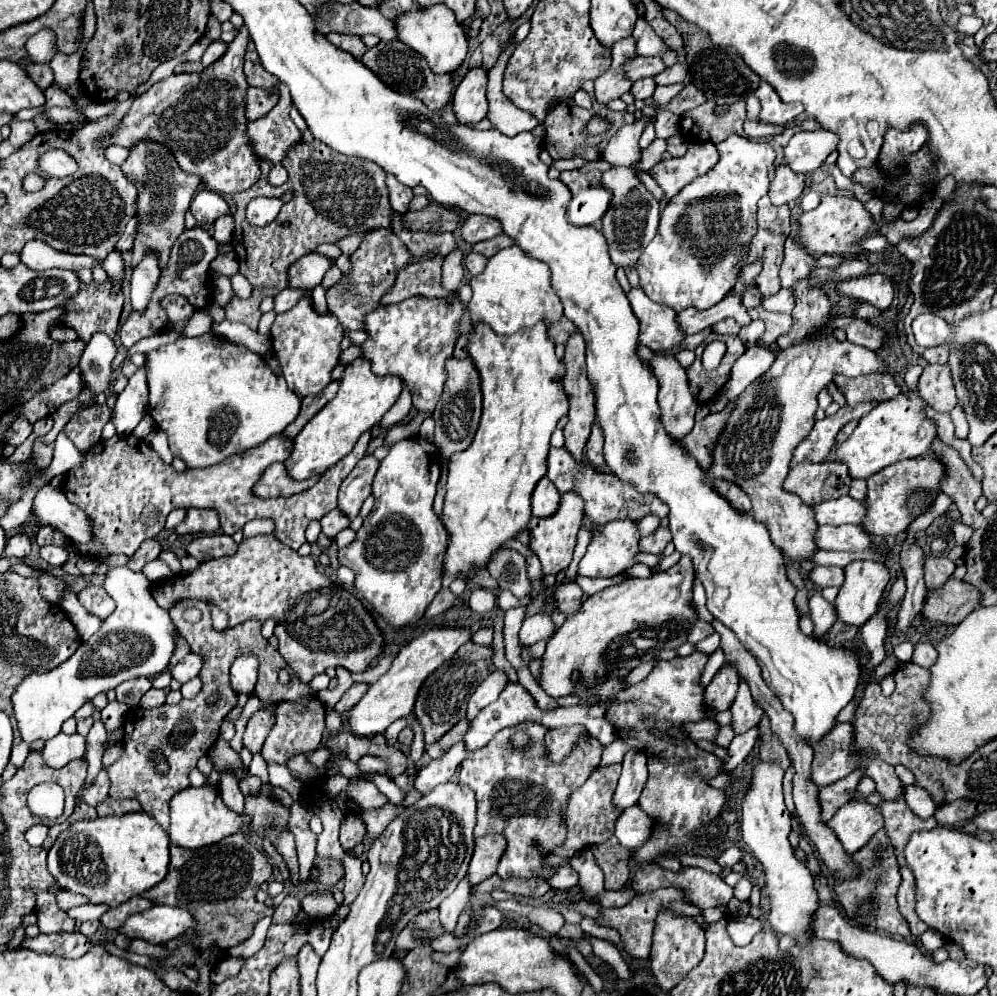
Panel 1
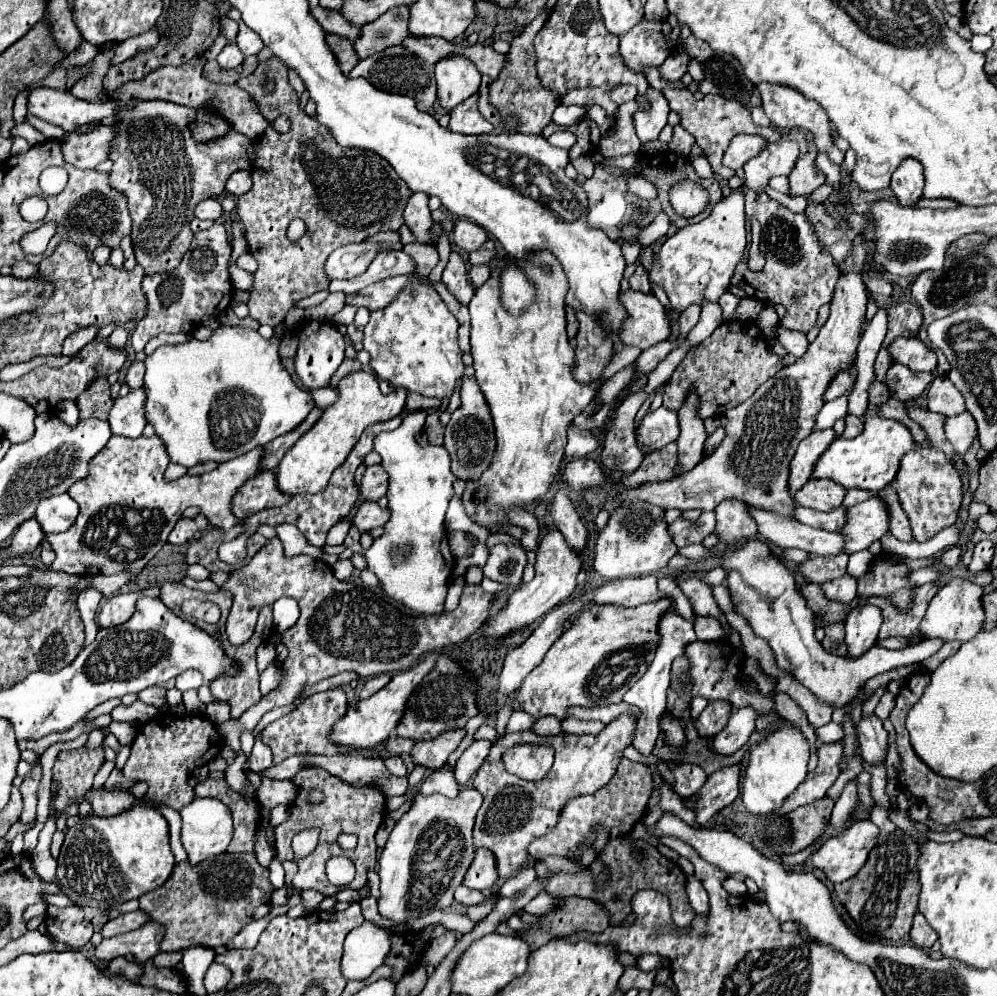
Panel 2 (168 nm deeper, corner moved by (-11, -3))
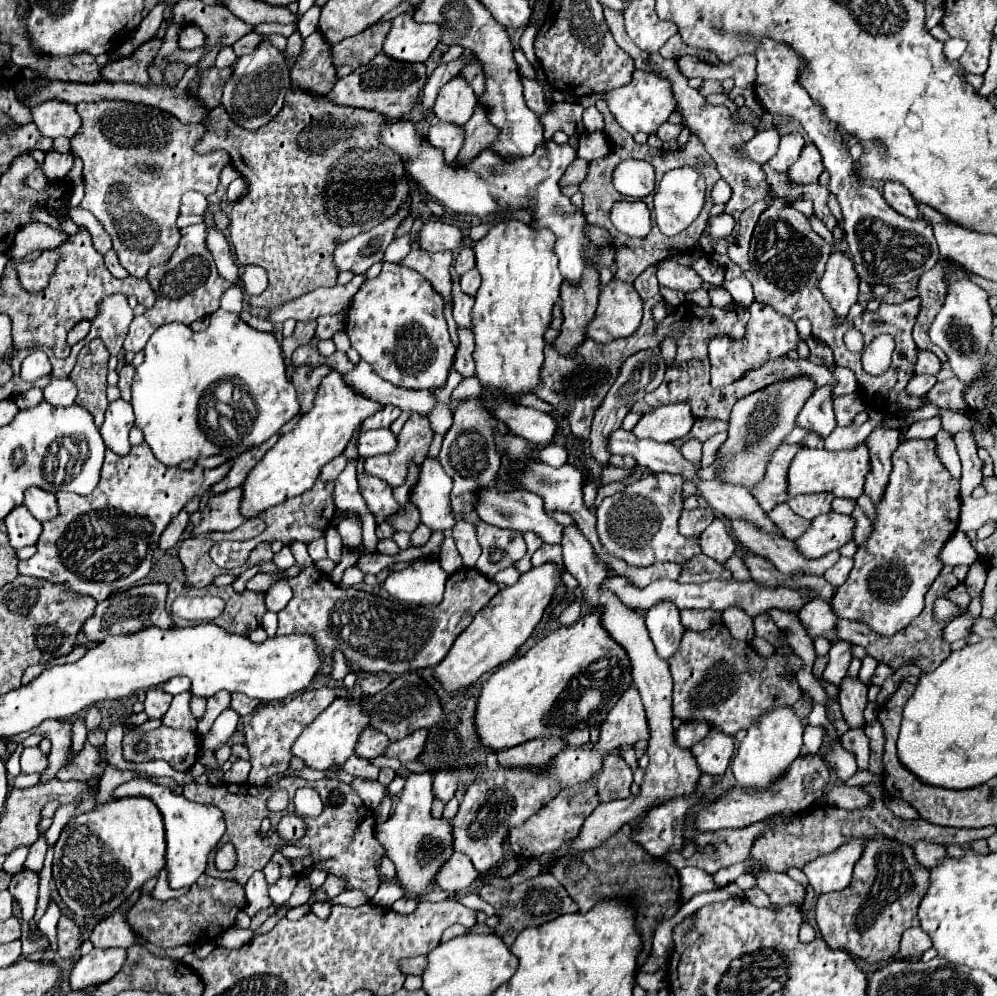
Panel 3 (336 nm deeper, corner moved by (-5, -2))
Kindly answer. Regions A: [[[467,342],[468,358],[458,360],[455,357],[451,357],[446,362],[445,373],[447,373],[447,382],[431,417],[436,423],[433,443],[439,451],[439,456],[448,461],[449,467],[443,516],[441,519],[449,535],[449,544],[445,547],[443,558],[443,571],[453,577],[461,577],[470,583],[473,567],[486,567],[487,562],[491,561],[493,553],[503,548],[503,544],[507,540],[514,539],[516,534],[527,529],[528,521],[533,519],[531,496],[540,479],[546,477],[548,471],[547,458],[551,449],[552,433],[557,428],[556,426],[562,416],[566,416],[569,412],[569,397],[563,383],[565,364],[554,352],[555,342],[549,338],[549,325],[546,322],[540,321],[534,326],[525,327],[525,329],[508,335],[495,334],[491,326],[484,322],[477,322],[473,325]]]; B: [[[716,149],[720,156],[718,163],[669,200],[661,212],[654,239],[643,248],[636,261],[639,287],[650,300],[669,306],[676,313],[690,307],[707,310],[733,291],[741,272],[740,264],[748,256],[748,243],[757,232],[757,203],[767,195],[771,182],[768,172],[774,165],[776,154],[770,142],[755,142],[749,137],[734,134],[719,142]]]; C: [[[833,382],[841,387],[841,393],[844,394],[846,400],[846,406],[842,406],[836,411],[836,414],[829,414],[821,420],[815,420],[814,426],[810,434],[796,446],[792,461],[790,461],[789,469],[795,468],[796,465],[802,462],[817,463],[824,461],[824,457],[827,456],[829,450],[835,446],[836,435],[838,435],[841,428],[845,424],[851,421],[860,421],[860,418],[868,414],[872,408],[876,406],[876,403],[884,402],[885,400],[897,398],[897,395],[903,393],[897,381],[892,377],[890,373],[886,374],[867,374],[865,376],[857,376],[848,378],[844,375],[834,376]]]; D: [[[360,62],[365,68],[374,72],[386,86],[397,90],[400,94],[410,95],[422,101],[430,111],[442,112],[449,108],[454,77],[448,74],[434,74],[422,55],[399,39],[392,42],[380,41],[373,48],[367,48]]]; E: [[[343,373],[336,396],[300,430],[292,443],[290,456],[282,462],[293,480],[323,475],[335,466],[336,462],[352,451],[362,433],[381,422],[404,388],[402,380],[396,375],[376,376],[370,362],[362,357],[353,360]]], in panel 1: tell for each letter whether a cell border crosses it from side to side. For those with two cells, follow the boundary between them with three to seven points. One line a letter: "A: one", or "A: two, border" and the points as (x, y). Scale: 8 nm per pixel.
A: two, border (468, 356), (478, 372), (482, 409), (471, 444), (463, 451), (454, 453), (448, 461)
B: one
C: two, border (846, 403), (854, 404), (870, 400), (875, 403)
D: one
E: one

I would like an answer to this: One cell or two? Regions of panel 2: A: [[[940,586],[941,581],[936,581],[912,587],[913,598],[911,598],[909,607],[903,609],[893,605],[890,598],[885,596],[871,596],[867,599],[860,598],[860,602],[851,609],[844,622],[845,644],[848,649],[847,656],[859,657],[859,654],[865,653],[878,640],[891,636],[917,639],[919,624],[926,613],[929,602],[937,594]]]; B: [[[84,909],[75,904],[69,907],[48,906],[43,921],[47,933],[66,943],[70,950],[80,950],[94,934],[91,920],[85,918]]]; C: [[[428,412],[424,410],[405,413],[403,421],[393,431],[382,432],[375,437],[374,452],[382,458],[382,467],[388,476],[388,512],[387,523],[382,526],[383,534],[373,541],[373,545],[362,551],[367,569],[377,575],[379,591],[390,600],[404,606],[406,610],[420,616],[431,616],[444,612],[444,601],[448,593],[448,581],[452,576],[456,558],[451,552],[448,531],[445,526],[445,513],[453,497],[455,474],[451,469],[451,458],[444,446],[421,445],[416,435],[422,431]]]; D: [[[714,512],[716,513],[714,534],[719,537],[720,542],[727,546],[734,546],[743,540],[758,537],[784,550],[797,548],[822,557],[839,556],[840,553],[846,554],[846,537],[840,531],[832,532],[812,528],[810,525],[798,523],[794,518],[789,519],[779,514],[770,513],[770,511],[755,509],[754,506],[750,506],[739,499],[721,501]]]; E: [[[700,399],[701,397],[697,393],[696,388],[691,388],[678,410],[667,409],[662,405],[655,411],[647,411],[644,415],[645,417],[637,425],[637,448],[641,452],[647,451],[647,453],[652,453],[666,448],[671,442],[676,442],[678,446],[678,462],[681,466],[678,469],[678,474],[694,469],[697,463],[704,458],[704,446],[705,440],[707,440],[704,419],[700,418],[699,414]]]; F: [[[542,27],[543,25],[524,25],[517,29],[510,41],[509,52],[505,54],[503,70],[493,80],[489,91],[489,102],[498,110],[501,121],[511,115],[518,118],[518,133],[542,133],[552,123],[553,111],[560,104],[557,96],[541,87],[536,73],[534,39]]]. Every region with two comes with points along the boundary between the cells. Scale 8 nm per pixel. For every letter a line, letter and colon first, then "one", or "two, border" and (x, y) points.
A: two, border (866, 599), (867, 602), (874, 604), (881, 611), (882, 620), (877, 634), (878, 639)
B: one
C: one
D: two, border (749, 505), (748, 508), (756, 523), (757, 536)
E: two, border (676, 410), (679, 430), (676, 441)
F: one

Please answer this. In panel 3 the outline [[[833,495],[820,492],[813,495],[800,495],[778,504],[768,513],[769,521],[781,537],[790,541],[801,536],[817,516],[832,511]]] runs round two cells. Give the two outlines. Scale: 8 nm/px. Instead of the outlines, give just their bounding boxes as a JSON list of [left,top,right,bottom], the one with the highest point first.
[[787,492,833,521],[768,502,811,541]]

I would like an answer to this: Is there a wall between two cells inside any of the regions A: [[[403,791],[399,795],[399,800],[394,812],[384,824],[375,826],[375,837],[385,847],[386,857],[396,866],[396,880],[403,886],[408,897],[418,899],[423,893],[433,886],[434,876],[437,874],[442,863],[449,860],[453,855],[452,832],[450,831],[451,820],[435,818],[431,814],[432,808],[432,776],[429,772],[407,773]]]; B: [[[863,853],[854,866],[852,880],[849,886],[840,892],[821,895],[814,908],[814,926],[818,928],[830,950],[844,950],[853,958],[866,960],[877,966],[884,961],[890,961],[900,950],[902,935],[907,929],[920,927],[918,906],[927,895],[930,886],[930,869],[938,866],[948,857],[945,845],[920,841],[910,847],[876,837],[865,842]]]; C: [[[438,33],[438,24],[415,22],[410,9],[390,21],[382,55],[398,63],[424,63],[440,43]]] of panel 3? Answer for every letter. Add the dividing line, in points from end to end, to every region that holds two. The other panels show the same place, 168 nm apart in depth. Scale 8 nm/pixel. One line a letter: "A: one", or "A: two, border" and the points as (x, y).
A: one
B: two, border (913, 847), (915, 858), (929, 869)
C: one

